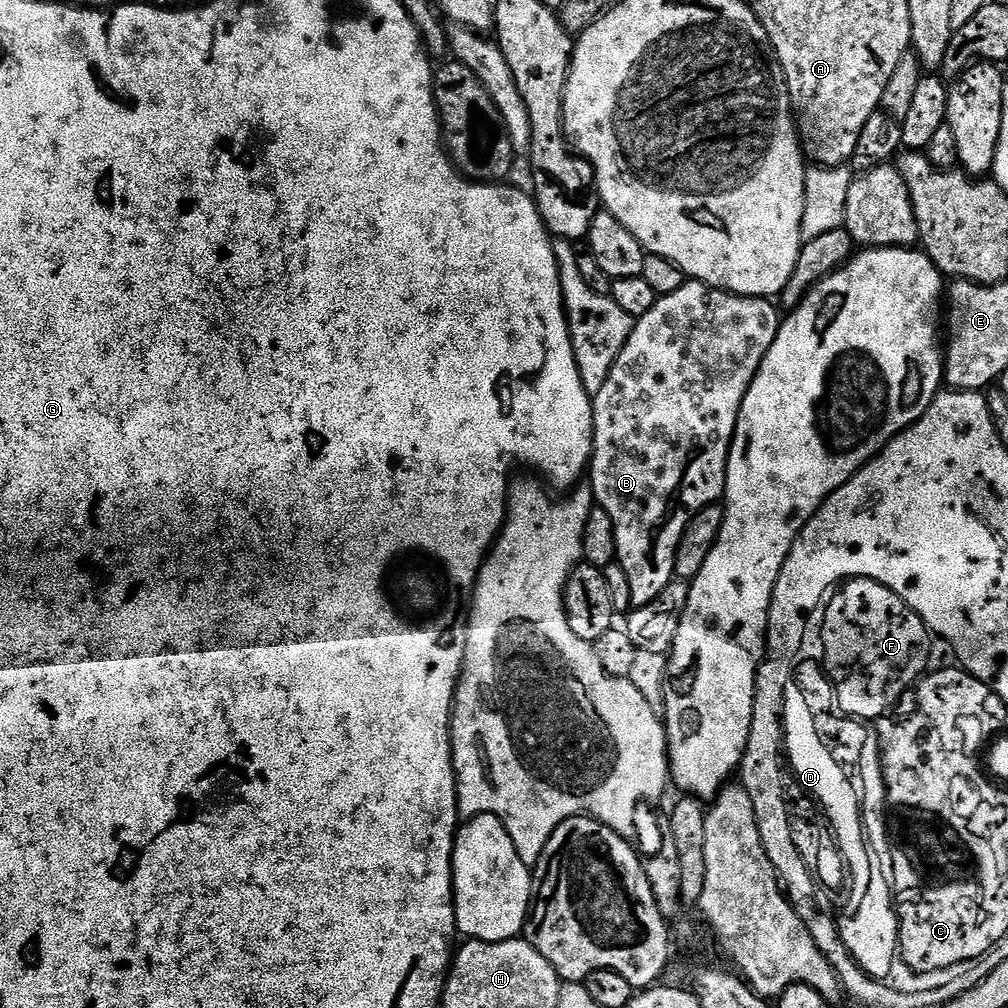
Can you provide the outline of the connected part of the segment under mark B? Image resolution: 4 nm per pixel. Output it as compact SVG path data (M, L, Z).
M686 282L678 290L674 290L674 294L659 297L653 308L635 321L629 340L618 354L602 390L595 394L592 401L590 487L595 503L602 510L606 510L606 514L610 514L610 522L614 522L616 527L616 559L622 570L626 570L633 608L641 608L646 606L646 602L654 602L654 598L658 598L658 594L662 594L662 590L666 590L666 586L672 583L676 575L676 547L693 514L706 506L723 501L728 477L728 451L736 433L740 407L746 398L746 390L750 390L750 382L754 382L762 366L762 358L766 358L778 334L781 323L781 309L771 299L763 296L735 296L733 292L723 292L708 284Z

